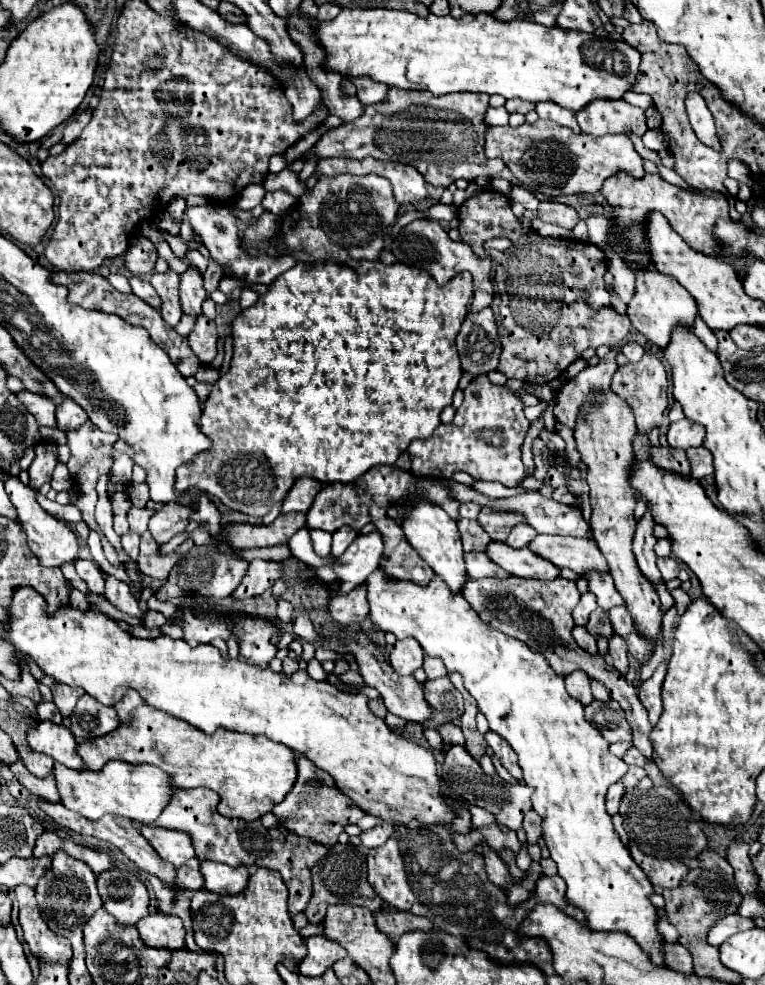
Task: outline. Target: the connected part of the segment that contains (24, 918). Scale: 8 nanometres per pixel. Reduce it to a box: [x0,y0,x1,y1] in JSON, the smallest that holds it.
[14,886,72,966]

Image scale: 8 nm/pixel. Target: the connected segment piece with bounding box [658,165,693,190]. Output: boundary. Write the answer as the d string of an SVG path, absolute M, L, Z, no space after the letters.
M659 165L658 168L660 176L663 177L662 179L673 185L680 186L685 190L693 190L692 188L690 188L690 186L688 186L687 182L681 176L676 174L673 169L666 168L663 165Z

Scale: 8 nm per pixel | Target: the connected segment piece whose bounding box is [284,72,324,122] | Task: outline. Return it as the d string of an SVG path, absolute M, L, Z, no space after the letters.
M300 72L296 82L286 86L284 92L286 92L288 102L292 104L292 112L294 112L296 122L302 122L310 114L314 114L316 108L320 108L324 104L322 90L318 90L318 86L314 86L314 82L306 76L306 72Z

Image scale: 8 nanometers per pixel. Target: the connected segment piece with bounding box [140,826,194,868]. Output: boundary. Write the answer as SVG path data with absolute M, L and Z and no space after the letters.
M140 828L142 836L150 842L150 846L158 852L158 856L176 868L180 868L186 860L194 858L194 848L186 832L166 830L166 828Z

